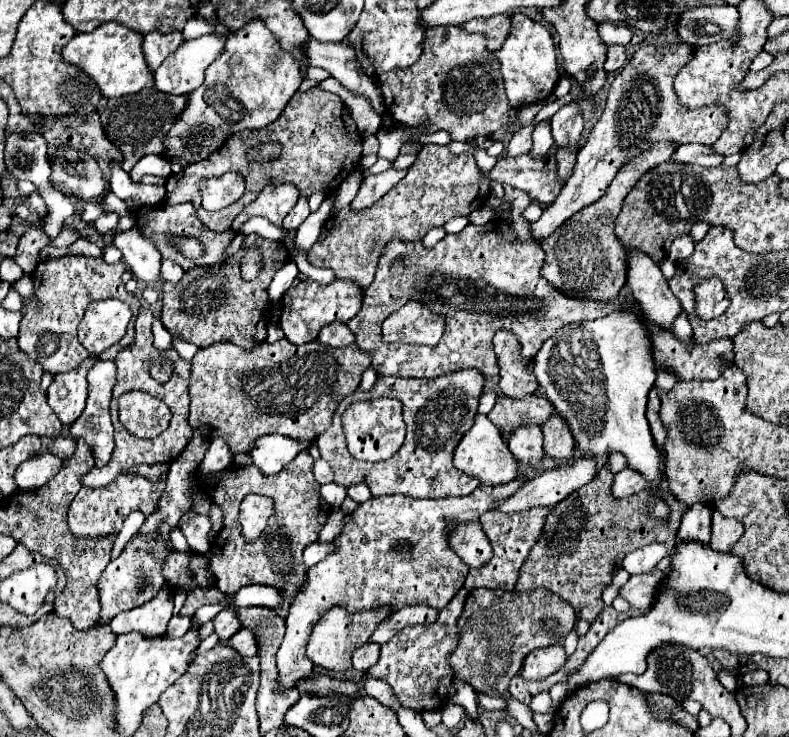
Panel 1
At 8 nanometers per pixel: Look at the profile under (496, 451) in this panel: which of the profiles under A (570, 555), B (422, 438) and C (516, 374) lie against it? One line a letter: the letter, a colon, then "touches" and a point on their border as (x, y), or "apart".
A: apart
B: touches (454, 450)
C: apart

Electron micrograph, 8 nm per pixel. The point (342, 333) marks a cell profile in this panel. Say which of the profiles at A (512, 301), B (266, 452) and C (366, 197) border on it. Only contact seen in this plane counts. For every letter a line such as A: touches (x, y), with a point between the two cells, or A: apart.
A: touches (352, 332)
B: apart
C: apart

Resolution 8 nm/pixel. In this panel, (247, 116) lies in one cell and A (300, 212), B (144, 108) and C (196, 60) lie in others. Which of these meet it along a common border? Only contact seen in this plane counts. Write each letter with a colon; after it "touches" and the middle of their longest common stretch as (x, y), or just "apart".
A: apart
B: touches (170, 125)
C: touches (207, 67)

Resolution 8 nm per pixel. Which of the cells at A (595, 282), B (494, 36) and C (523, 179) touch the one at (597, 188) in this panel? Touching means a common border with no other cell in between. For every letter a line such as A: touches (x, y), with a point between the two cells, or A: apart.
A: touches (608, 185)
B: apart
C: touches (557, 195)

